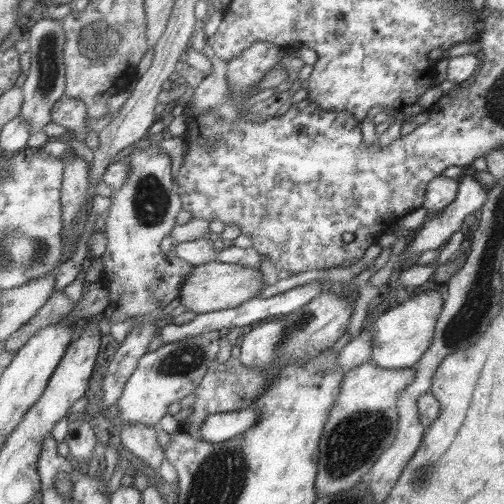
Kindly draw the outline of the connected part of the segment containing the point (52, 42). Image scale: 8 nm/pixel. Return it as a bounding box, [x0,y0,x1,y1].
[18,18,66,135]

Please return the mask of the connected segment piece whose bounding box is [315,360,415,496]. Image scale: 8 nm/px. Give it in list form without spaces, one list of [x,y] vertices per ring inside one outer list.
[[[369,360],[343,373],[337,400],[329,409],[329,415],[319,439],[319,459],[317,459],[315,473],[316,496],[321,494],[329,496],[329,494],[337,494],[351,488],[368,474],[379,455],[391,446],[397,434],[397,397],[401,396],[401,392],[413,381],[413,377],[415,377],[415,367],[399,368],[399,370],[379,368],[379,366],[373,366]]]

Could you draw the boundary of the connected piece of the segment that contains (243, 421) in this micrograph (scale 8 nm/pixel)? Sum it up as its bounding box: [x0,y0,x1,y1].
[197,405,257,442]

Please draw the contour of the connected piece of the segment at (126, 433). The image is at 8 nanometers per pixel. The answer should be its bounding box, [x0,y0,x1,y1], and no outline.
[120,424,165,469]

